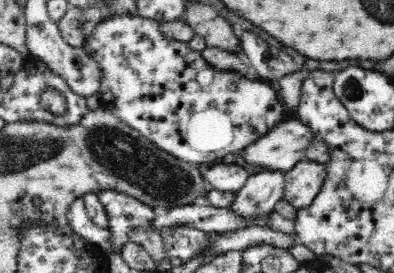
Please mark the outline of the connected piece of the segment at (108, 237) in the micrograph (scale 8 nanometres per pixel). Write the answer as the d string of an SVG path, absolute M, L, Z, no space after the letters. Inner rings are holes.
M77 198L67 212L69 225L74 233L83 237L87 242L100 246L103 252L110 253L112 248L112 232L97 227L86 212L83 200Z

